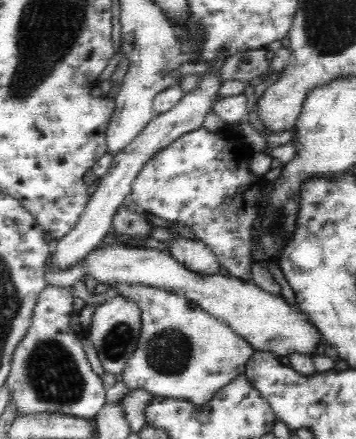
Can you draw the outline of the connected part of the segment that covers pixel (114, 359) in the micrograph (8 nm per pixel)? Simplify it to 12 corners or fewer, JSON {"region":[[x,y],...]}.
{"region":[[119,295],[96,307],[89,330],[104,372],[135,352],[141,309]]}

